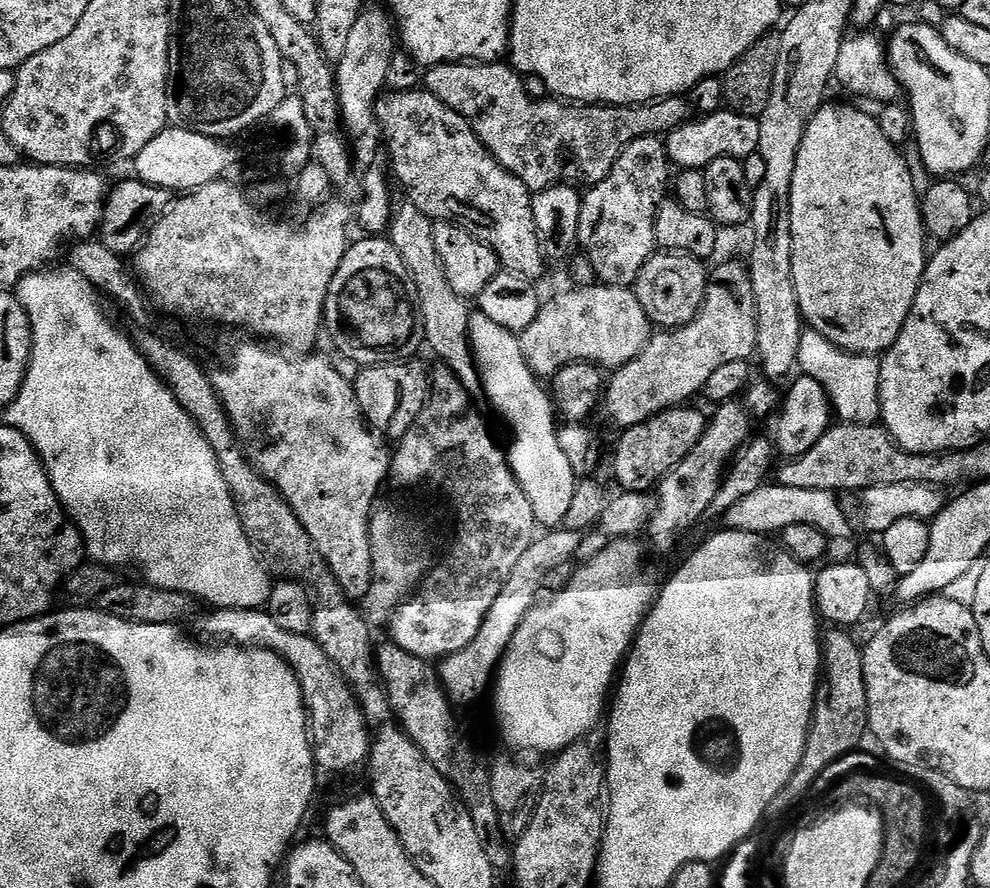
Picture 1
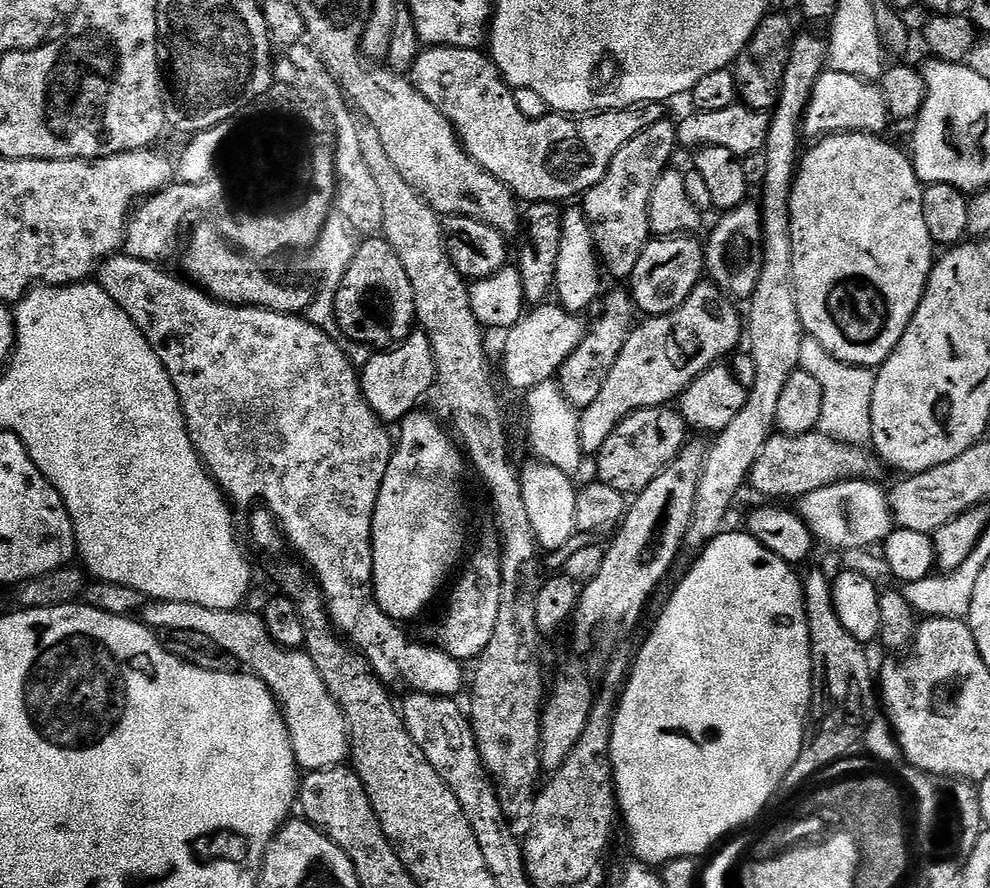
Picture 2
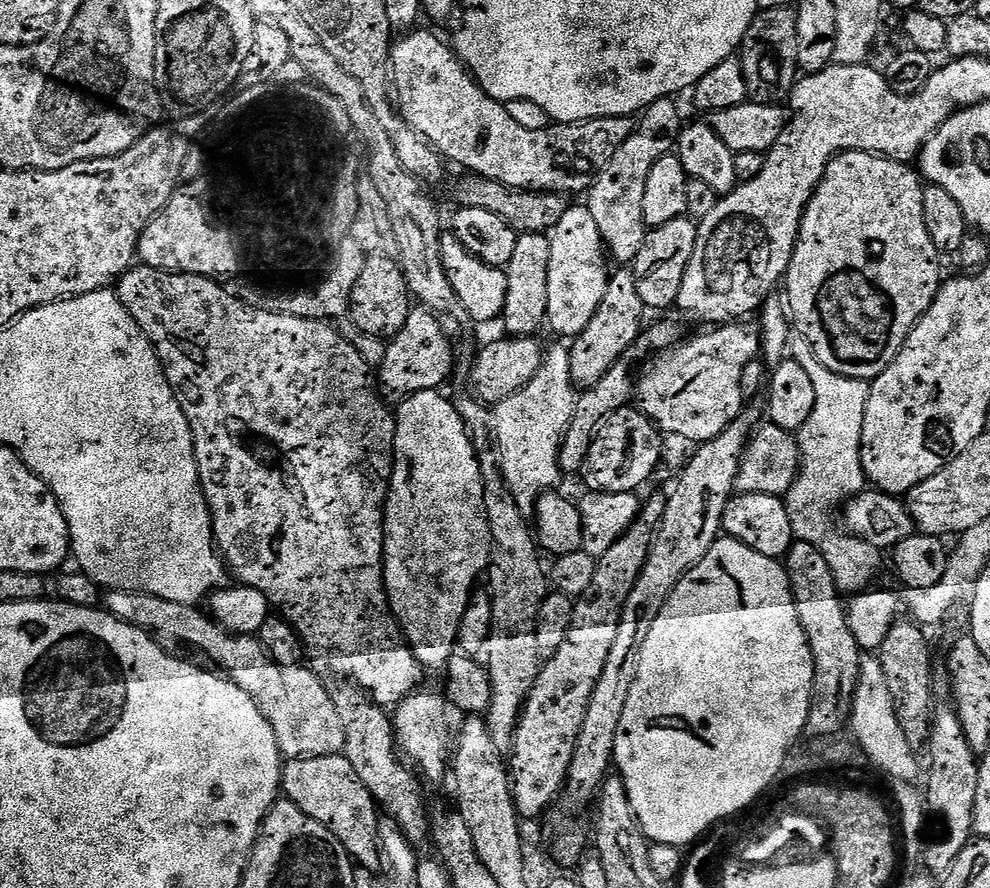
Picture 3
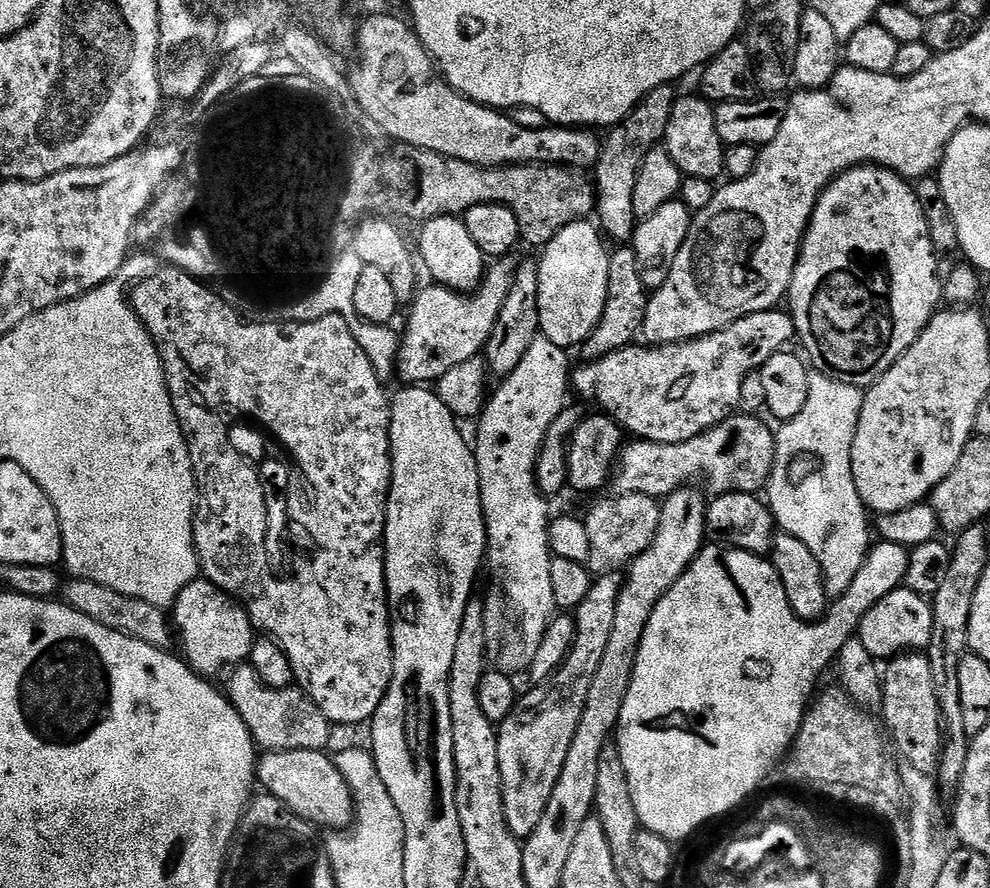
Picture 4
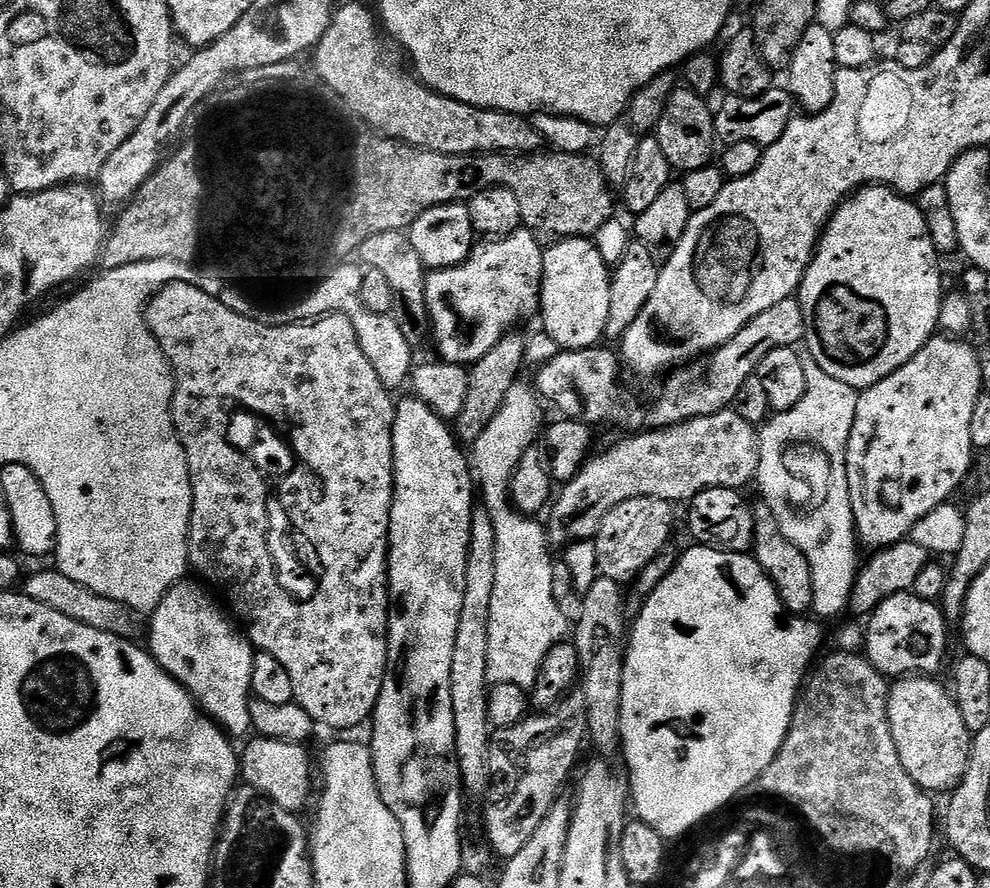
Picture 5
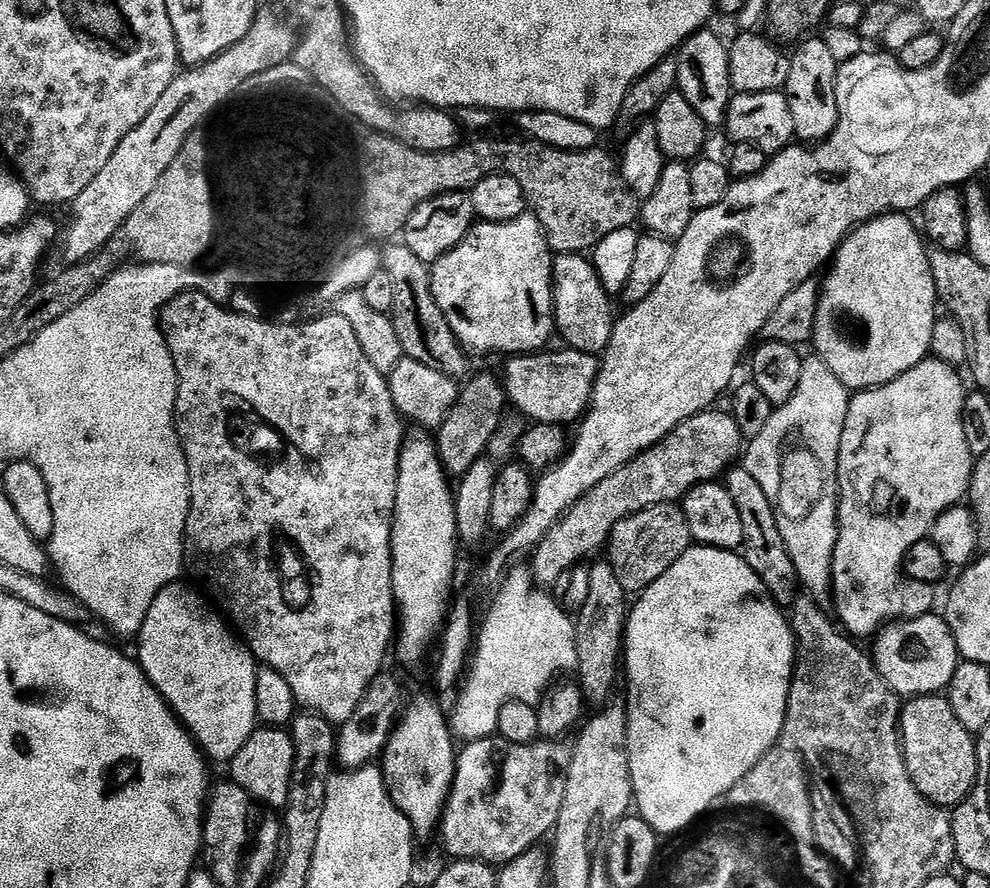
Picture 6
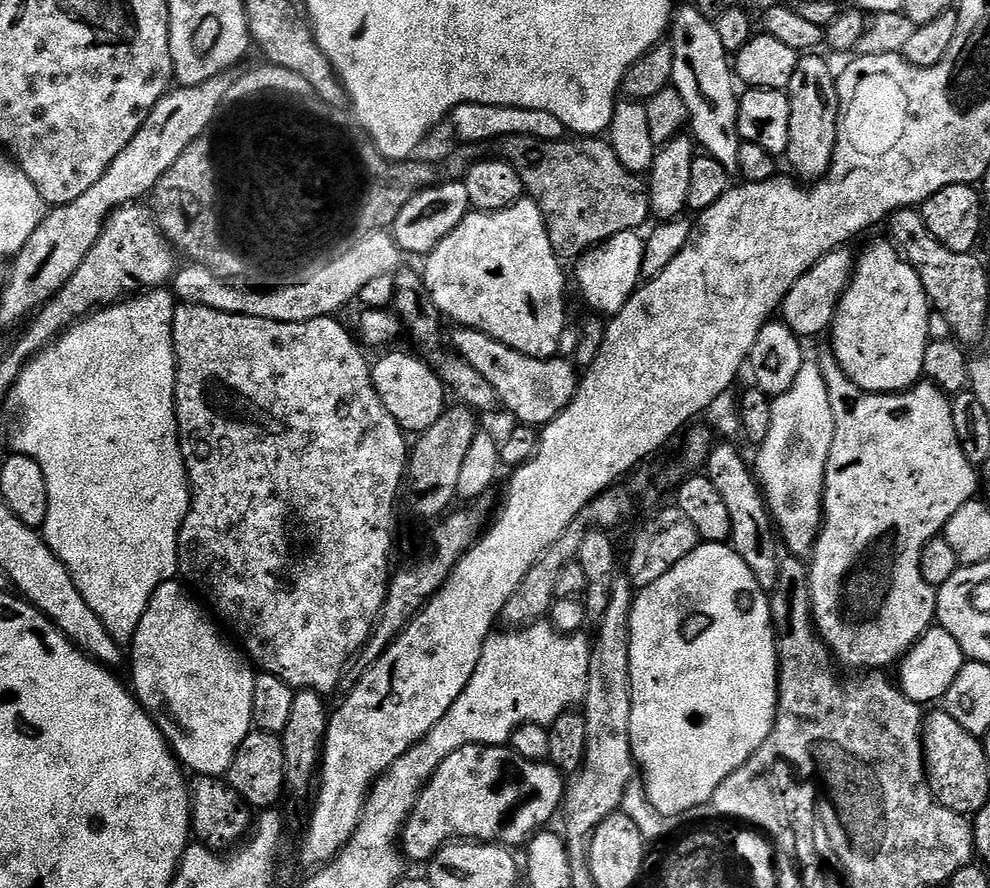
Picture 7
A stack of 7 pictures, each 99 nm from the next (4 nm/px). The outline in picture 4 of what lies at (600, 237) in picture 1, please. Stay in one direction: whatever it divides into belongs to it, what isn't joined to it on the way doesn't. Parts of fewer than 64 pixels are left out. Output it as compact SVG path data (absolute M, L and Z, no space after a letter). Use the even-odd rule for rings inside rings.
M671 84L658 86L658 90L650 90L638 107L603 137L600 157L594 169L595 215L600 216L599 227L609 241L628 242L632 239L638 223L634 214L634 186L638 183L638 170L642 170L646 154L661 147L666 126L670 122L670 110L674 110L677 95L677 89Z

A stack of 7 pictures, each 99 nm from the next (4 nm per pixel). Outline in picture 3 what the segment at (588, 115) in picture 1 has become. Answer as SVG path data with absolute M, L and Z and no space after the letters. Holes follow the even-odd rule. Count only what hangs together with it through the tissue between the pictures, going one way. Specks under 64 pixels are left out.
M420 31L401 35L404 37L397 39L388 53L394 107L445 161L461 164L473 176L490 178L511 188L527 188L529 192L583 193L592 187L596 173L614 150L632 133L633 121L626 116L573 124L552 122L538 129L518 126L505 105L490 98L461 64L451 43L443 44L434 33Z

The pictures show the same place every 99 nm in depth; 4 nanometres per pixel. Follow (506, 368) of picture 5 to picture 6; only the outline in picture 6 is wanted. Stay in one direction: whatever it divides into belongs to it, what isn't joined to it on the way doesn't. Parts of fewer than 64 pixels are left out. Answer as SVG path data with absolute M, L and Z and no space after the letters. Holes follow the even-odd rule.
M488 372L482 373L481 376L473 375L460 388L454 406L434 432L436 449L441 462L444 463L444 471L449 477L464 476L466 470L470 470L470 466L474 466L474 462L481 460L487 453L490 442L505 423L504 408L506 409L506 397L499 375L491 376Z

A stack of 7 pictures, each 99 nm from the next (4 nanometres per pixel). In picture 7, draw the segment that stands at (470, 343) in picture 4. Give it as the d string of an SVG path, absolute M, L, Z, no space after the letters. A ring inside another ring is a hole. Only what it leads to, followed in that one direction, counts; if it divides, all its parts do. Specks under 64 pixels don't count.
M525 198L517 202L514 206L510 206L506 210L498 210L497 212L469 211L468 215L462 218L462 222L458 226L454 226L454 230L450 230L450 234L446 234L446 238L442 238L442 242L438 242L435 250L428 253L423 264L422 275L425 288L429 292L429 297L434 307L439 310L441 316L448 320L449 318L452 319L454 322L453 325L461 328L473 328L479 332L484 332L490 338L494 338L498 342L502 342L506 347L518 350L530 358L551 360L557 355L562 332L570 324L568 312L564 309L564 268L560 265L563 264L561 257L557 256L556 252L550 246L548 228L544 224L542 210L538 210L538 206L533 200Z

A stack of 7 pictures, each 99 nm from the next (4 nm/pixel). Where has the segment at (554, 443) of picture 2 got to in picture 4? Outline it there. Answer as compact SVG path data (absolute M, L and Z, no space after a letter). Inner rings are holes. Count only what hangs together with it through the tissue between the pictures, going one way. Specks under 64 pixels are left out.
M544 335L537 336L530 350L526 350L522 362L518 362L514 371L499 381L500 389L493 396L491 393L487 397L478 417L480 425L476 428L474 451L480 479L484 521L488 527L488 547L491 559L493 556L494 559L500 560L500 568L504 571L504 592L508 595L508 608L512 611L512 629L504 636L504 645L500 648L500 664L498 664L499 671L509 674L527 673L531 669L534 654L538 654L538 645L542 642L542 634L546 634L552 617L558 612L553 583L550 580L553 555L548 541L549 501L536 484L536 463L540 447L554 418L558 418L558 414L569 403L568 356L570 356L569 349L556 346Z

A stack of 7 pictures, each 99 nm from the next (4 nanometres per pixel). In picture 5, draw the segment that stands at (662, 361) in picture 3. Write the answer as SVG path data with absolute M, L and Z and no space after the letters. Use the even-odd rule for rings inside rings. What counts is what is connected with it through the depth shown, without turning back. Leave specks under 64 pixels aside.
M789 298L778 302L778 306L770 306L770 310L762 310L758 318L746 322L730 342L726 342L707 357L708 373L704 376L704 384L700 381L700 372L696 366L681 366L663 381L664 389L656 400L656 405L645 414L634 401L628 400L624 388L620 385L622 360L615 351L605 346L595 346L572 351L557 351L550 362L541 365L540 372L534 379L534 387L541 401L553 404L561 417L569 420L581 420L583 424L599 426L603 420L613 420L628 430L640 430L647 425L649 429L672 428L684 420L702 418L710 414L731 409L738 398L738 390L742 390L742 382L756 375L756 367L770 354L770 350L779 348L796 348L805 339L804 315L800 309L800 301Z

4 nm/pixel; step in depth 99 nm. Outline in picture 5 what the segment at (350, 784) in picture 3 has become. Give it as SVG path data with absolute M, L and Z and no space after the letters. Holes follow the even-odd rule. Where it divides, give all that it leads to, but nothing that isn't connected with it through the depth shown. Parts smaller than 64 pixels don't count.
M249 739L244 752L239 753L240 776L247 787L258 790L267 800L273 800L282 810L303 813L312 796L312 760L303 743L291 740Z

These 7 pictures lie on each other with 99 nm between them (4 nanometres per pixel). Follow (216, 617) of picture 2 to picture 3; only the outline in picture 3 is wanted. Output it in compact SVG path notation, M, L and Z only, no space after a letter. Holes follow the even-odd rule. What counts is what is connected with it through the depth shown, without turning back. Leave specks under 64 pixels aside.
M111 590L103 597L102 604L114 618L161 641L177 640L178 643L209 656L217 664L217 669L224 668L220 669L223 675L244 690L262 710L272 727L281 757L306 760L309 756L339 756L343 753L344 731L338 718L338 710L334 710L331 691L327 687L324 689L321 677L315 671L307 667L304 669L304 666L278 667L269 659L255 635L229 634L213 623L205 613L204 617L199 612L199 607L191 604L166 602L162 598L154 598L154 594L130 590ZM288 736L292 736L292 740L300 736L300 740L306 743L288 744Z

